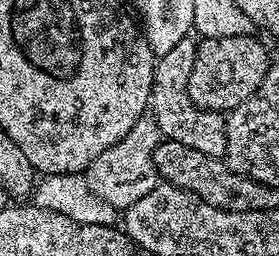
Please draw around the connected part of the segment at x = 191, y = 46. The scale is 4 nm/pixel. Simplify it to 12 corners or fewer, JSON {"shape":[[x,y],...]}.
{"shape":[[197,40],[154,69],[150,114],[164,139],[223,156],[226,119],[190,101]]}

